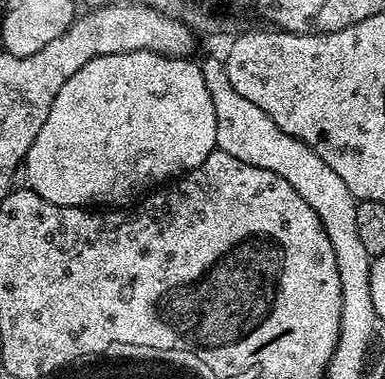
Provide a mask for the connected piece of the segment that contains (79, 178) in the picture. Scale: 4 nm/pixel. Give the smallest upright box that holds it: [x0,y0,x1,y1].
[25,52,217,208]

